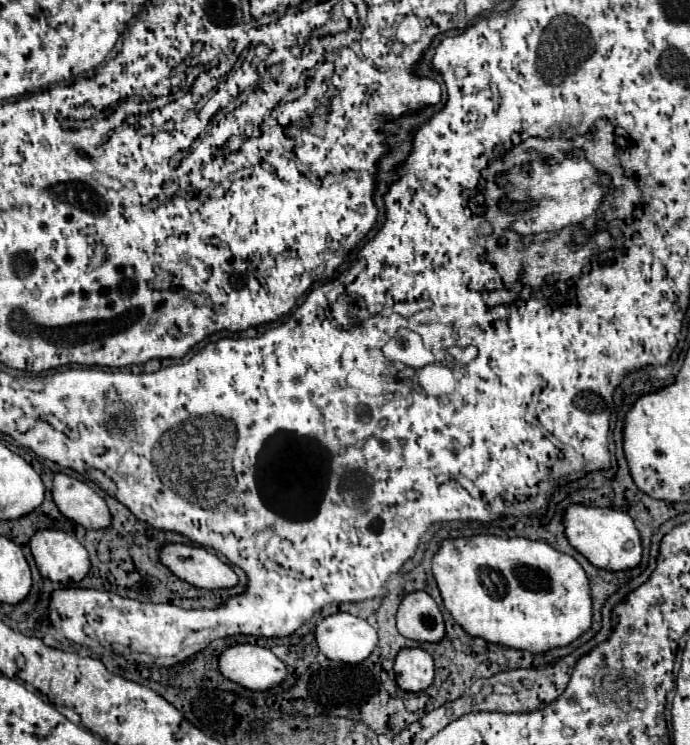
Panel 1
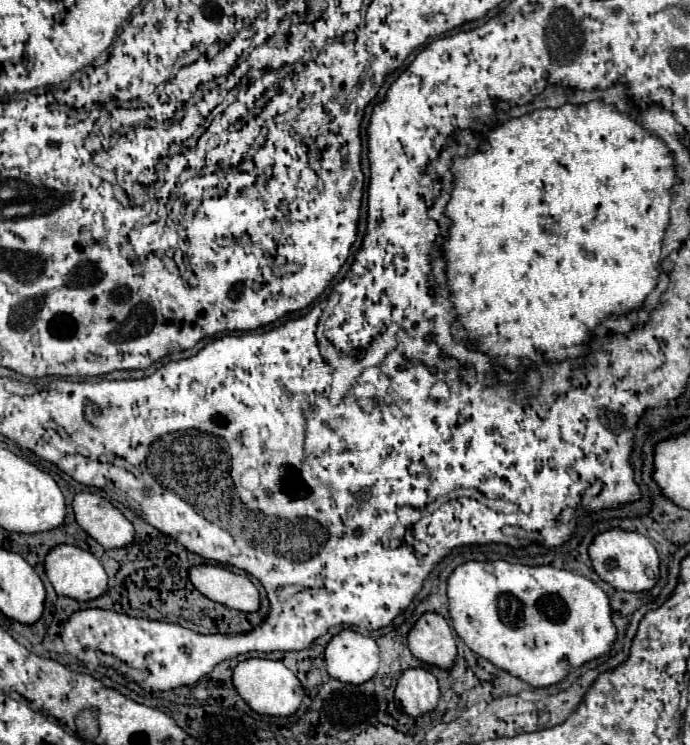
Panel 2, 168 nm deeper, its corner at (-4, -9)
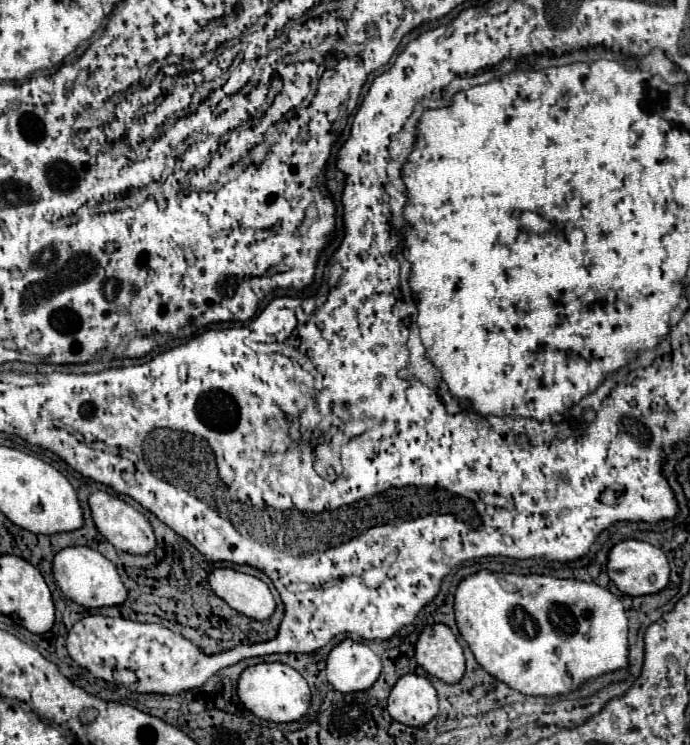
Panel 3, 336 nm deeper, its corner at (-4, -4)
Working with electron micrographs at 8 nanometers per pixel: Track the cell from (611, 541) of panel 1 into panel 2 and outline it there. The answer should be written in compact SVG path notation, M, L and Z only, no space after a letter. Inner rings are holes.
M611 528L607 532L597 534L589 546L589 558L599 578L611 584L615 590L627 590L627 592L651 590L659 576L659 556L649 538L645 538L639 532Z

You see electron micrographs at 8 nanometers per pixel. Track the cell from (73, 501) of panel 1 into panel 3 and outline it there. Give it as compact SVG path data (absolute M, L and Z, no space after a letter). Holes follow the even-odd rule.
M97 491L89 497L89 507L93 513L93 521L99 529L99 533L117 549L123 553L131 553L131 555L147 555L149 551L155 549L157 539L153 533L153 527L149 523L149 519L137 511L133 505L129 505L127 501L123 501L117 495L109 495L105 491Z

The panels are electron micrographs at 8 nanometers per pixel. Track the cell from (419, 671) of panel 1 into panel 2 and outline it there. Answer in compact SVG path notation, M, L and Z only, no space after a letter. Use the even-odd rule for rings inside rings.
M407 668L397 682L395 698L405 714L421 716L439 702L437 678L425 668Z

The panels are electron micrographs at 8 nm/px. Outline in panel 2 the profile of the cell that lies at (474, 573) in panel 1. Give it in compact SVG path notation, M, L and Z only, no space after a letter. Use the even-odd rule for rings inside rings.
M469 560L451 572L447 580L447 596L449 616L457 636L463 638L475 654L537 688L551 686L563 680L573 668L609 652L617 636L607 594L589 578L555 566L525 566L507 560Z

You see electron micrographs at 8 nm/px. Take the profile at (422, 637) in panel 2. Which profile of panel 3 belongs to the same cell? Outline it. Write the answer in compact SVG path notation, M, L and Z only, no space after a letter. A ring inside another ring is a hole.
M447 625L425 627L415 645L417 663L447 685L459 683L465 673L463 649Z

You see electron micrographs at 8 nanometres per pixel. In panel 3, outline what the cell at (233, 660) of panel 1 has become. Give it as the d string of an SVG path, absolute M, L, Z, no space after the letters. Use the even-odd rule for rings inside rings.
M259 663L247 667L239 677L237 693L241 703L251 713L255 713L259 719L273 721L273 723L299 721L311 705L311 691L307 681L301 677L301 673L297 673L293 667L285 663Z

